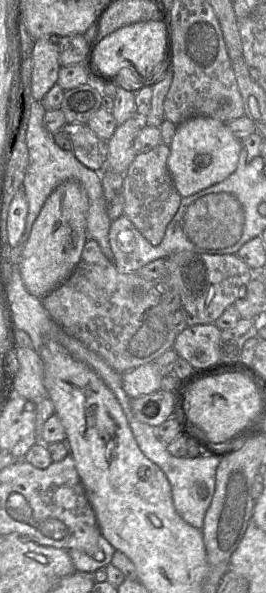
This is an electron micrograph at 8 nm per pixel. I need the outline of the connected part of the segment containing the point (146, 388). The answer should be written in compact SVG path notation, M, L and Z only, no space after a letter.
M155 362L122 373L122 387L130 399L160 390L163 375Z

